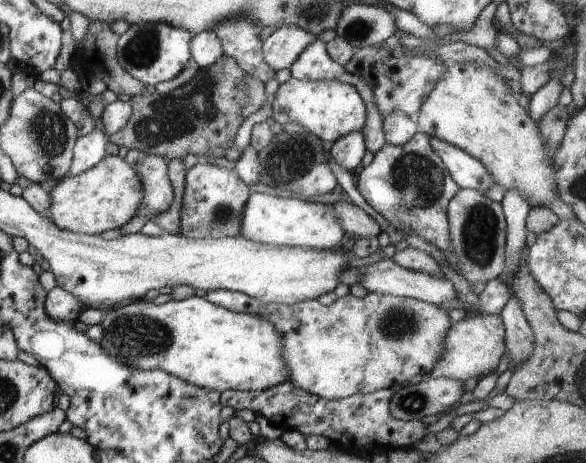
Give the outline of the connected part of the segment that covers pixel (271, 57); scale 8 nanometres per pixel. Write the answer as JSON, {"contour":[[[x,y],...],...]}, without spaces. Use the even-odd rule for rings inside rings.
{"contour":[[[280,27],[262,45],[263,59],[274,71],[289,69],[300,53],[317,39],[302,27]]]}

